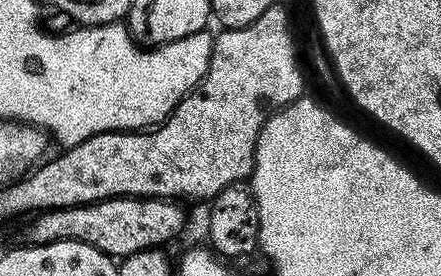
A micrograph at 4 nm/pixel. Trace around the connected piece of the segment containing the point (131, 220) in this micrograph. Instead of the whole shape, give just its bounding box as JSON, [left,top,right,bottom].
[26,198,185,260]

